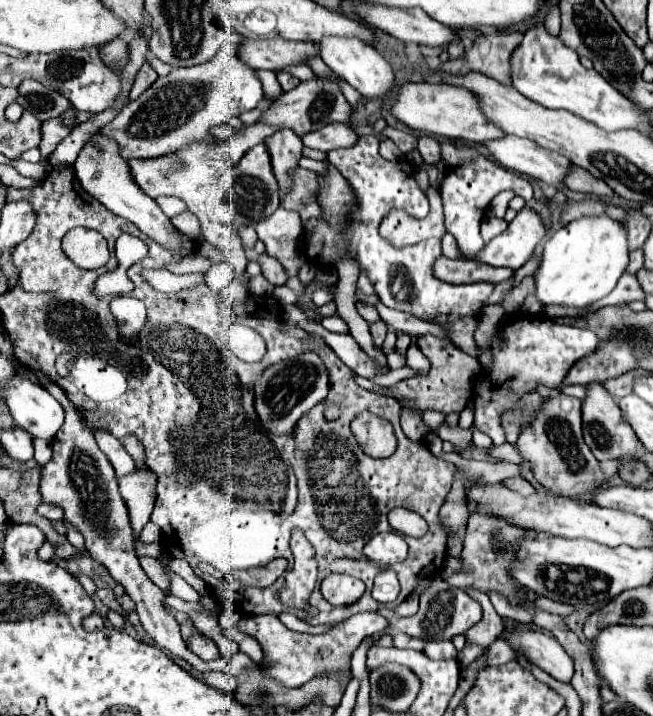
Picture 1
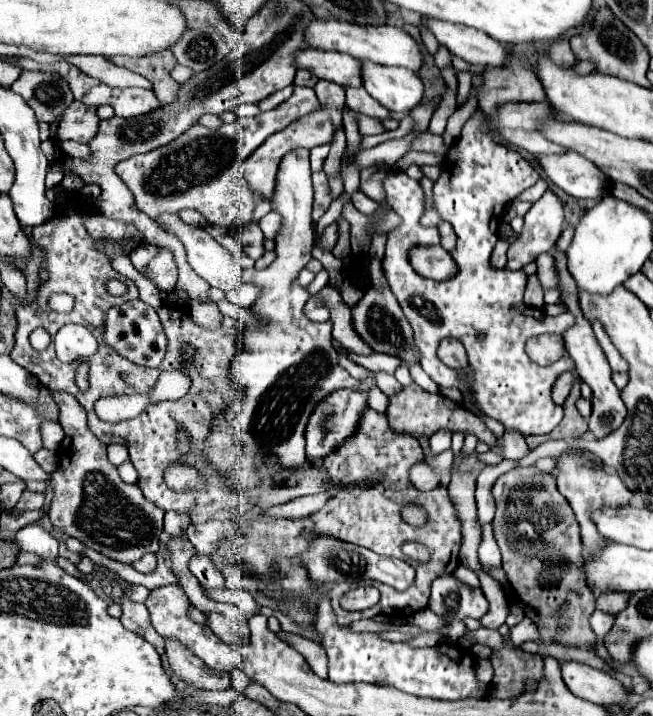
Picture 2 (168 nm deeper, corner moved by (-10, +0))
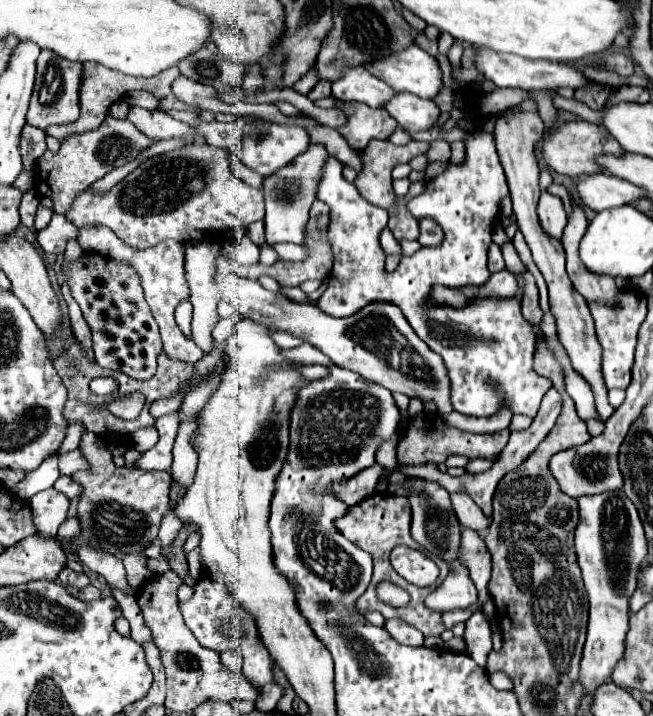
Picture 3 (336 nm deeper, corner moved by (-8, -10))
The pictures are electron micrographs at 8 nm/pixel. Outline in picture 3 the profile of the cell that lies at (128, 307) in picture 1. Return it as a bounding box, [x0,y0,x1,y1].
[68,253,162,379]

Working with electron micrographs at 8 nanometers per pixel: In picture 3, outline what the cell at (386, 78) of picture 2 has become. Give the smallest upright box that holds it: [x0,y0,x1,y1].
[384,93,440,131]

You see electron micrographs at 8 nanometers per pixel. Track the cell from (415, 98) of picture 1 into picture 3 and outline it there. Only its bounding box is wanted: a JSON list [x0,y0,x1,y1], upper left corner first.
[540,119,622,177]

